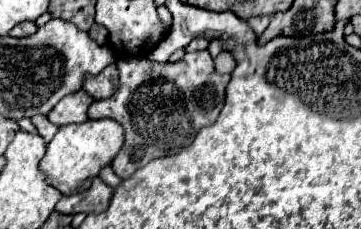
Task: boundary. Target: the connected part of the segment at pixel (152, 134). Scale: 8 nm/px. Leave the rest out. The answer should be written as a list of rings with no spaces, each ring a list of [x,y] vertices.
[[[207,51],[185,53],[185,57],[177,63],[155,63],[147,57],[127,57],[121,59],[117,67],[119,67],[119,89],[107,99],[93,101],[87,115],[91,119],[103,119],[103,117],[115,119],[125,129],[125,143],[111,163],[115,175],[121,179],[131,177],[139,167],[147,165],[151,159],[173,155],[179,153],[183,147],[187,147],[201,127],[207,127],[217,119],[225,101],[227,83],[231,79],[229,75],[221,75],[215,71],[213,59]]]

